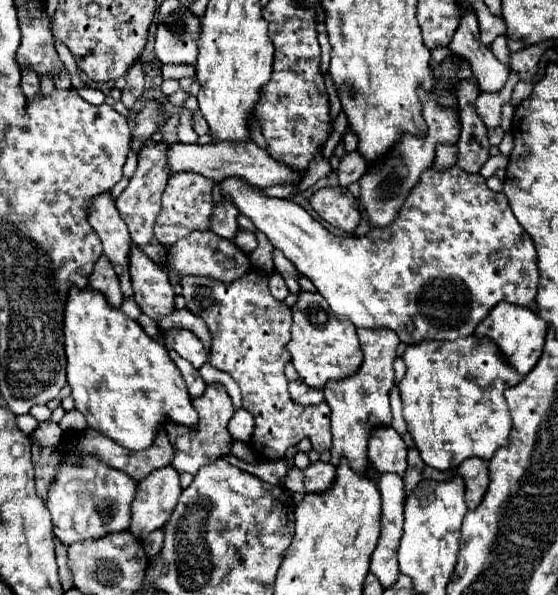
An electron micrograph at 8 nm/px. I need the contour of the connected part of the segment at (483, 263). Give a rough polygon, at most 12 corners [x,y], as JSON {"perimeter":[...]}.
{"perimeter":[[425,170],[395,222],[335,236],[225,178],[337,320],[405,344],[529,306],[533,238],[503,192]]}

